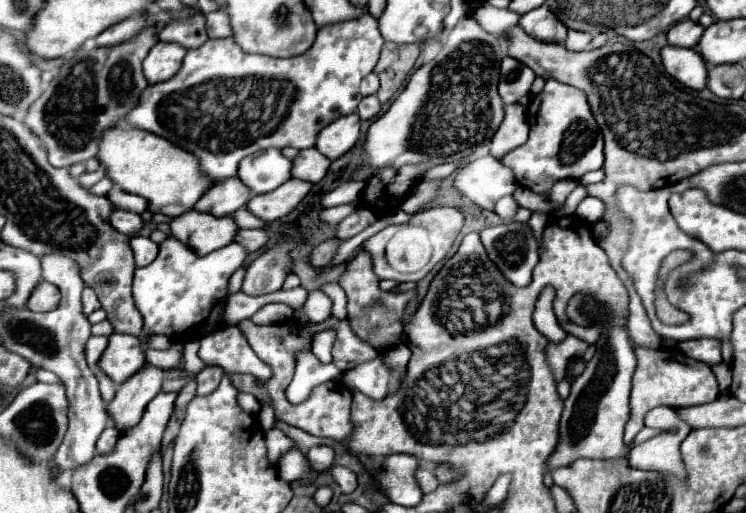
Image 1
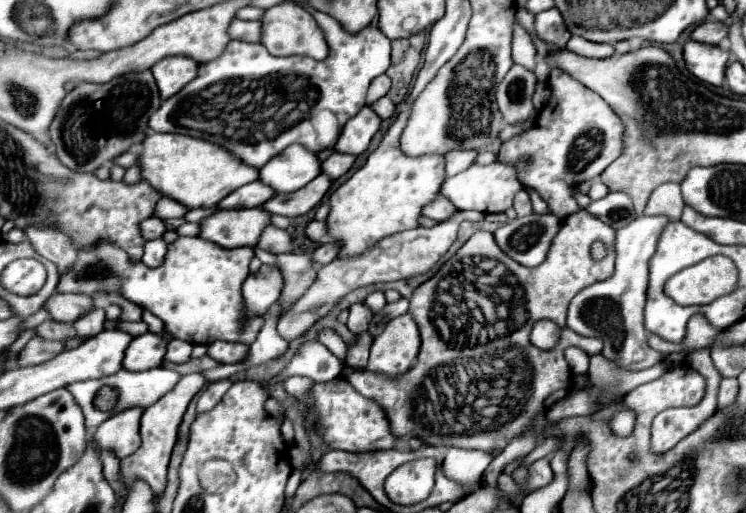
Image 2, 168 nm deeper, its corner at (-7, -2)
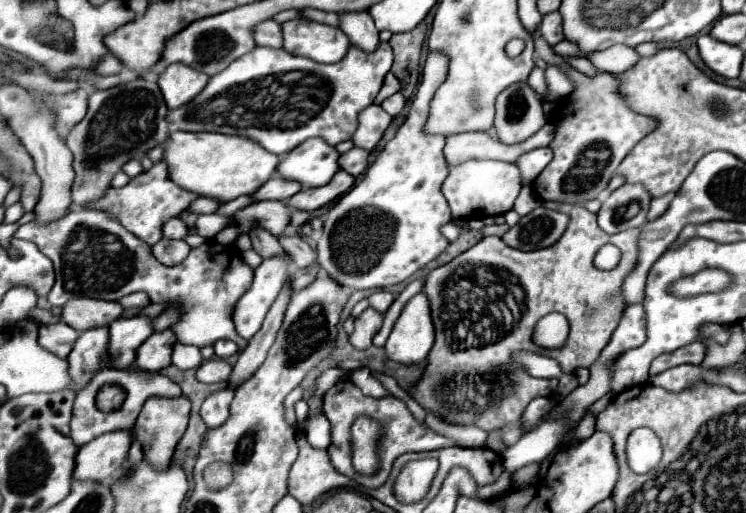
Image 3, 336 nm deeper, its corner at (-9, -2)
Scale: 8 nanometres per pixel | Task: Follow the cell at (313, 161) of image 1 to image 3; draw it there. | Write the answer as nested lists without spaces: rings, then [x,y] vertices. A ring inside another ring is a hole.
[[[354,146],[352,150],[348,150],[346,154],[340,156],[340,168],[350,172],[352,176],[360,176],[368,168],[368,158],[370,158],[368,150]]]

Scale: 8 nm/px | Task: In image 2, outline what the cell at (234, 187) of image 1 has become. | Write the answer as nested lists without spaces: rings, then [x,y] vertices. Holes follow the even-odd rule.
[[[256,180],[256,182],[240,186],[238,190],[234,190],[232,194],[228,194],[226,198],[222,198],[218,202],[218,208],[220,210],[230,210],[230,208],[258,208],[266,200],[270,200],[272,196],[274,196],[274,190],[268,190],[268,186],[264,186],[260,180]]]

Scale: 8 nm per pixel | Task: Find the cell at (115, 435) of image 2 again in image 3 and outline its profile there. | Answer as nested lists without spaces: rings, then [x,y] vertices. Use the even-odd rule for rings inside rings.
[[[128,430],[116,434],[102,434],[96,442],[88,442],[76,452],[72,478],[80,482],[108,482],[108,478],[122,466],[128,456],[132,436]]]

